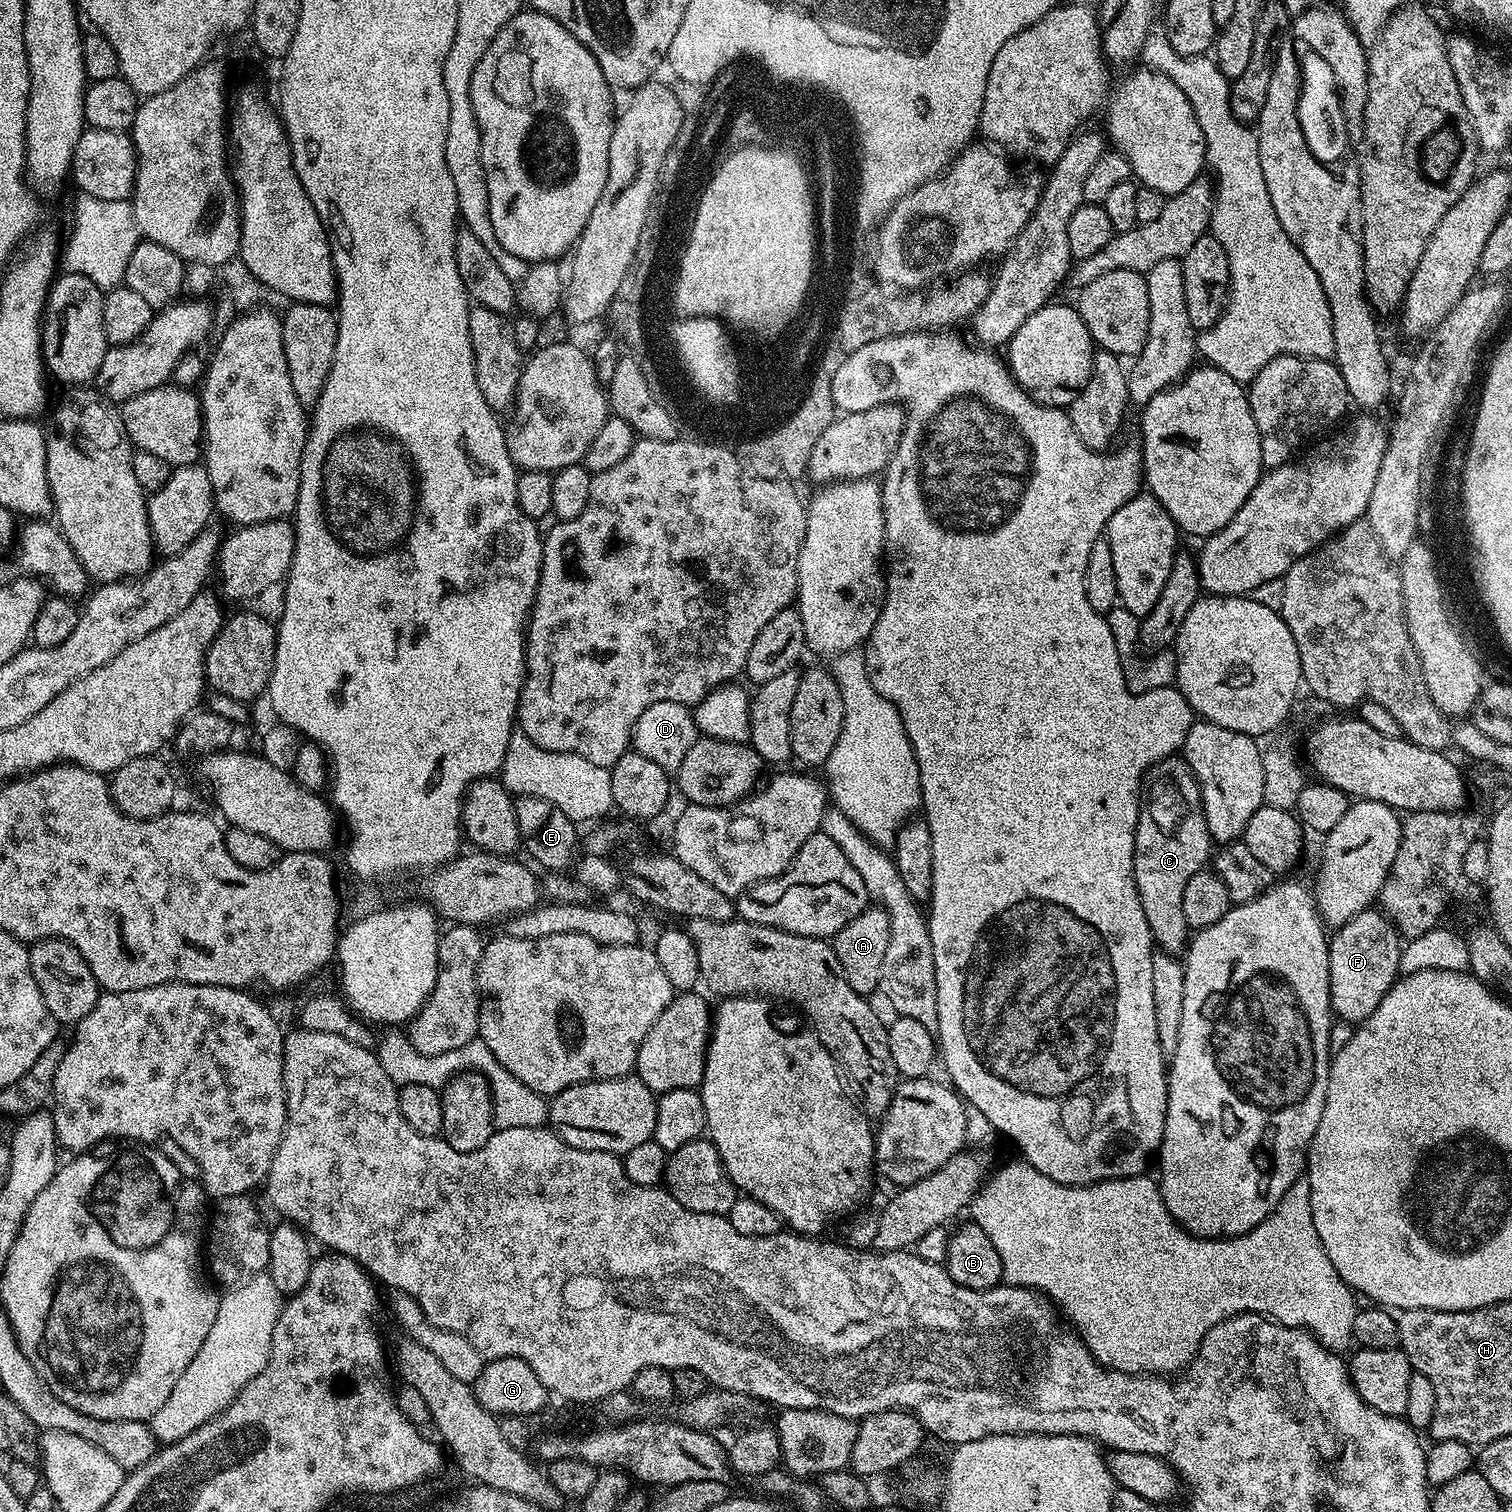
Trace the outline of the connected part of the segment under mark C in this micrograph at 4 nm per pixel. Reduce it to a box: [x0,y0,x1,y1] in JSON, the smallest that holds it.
[1134,755,1214,954]

